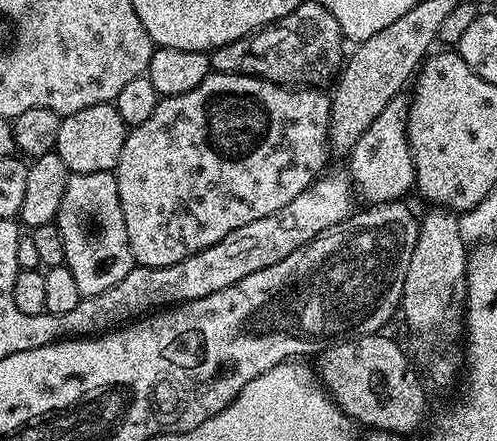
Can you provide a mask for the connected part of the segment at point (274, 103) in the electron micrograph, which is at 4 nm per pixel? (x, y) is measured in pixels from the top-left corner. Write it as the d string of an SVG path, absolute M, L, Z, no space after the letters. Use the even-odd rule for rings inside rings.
M209 73L190 93L161 98L154 114L129 130L114 172L133 260L141 267L186 261L226 233L290 205L325 170L331 108L331 98L314 87L219 73Z

